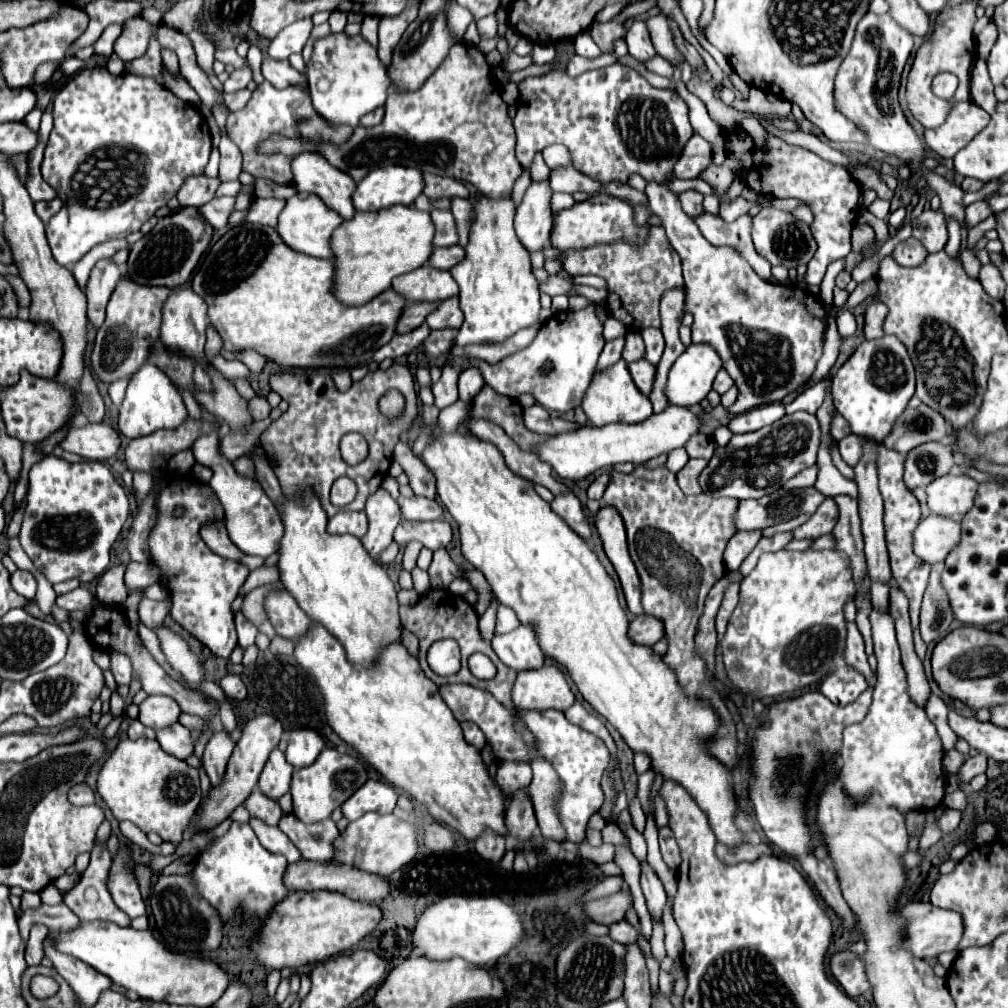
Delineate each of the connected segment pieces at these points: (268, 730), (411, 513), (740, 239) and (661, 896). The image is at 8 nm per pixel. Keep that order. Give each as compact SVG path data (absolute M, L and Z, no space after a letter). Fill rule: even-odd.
M261 714L261 716L255 716L255 718L247 720L247 724L243 726L241 738L235 744L235 750L233 750L233 754L229 758L225 780L217 788L211 788L209 798L203 802L201 818L199 818L199 824L197 824L199 830L207 830L207 828L213 828L213 826L221 824L225 818L229 818L229 814L239 804L243 804L245 798L249 798L249 794L257 786L259 774L261 774L271 750L277 748L279 740L281 740L281 734L283 734L281 722L277 718L273 718L273 716L269 716L269 714Z
M399 496L397 504L401 508L401 514L405 520L415 520L415 522L423 522L423 520L437 520L443 516L443 508L437 500L429 500L425 496Z
M701 214L697 220L697 226L701 230L701 234L713 244L713 246L729 246L729 248L737 248L737 252L741 252L741 258L745 258L751 268L757 272L757 276L761 276L763 280L771 278L771 264L761 258L751 242L751 218L745 214L739 220L727 224L717 216L711 214Z
M641 864L641 890L643 890L643 896L647 900L647 908L649 908L649 914L663 924L663 910L665 910L665 902L667 902L667 896L665 896L665 890L663 890L663 884L661 880L657 878L657 874L649 868L649 864Z

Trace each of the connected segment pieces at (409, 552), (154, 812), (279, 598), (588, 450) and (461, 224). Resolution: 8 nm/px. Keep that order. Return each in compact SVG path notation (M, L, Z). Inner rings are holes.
M411 542L411 544L405 548L405 552L403 552L403 568L405 568L407 572L411 572L411 570L415 568L415 560L417 560L417 554L419 554L421 548L423 548L423 546L421 546L419 542Z
M125 738L115 746L99 772L97 792L119 822L129 820L143 832L157 832L163 840L177 844L183 840L203 800L197 768L163 752L157 740L147 738Z
M273 588L265 596L265 612L279 636L297 640L311 628L311 620L287 590Z
M671 404L663 412L651 414L649 420L643 420L641 424L607 424L601 428L585 426L573 432L555 434L545 442L535 444L533 454L537 454L541 462L547 462L561 480L583 480L601 468L613 468L621 462L639 466L651 458L669 454L675 448L685 448L689 438L699 434L701 428L703 420L699 414L695 414L691 408Z
M451 198L451 212L455 216L457 230L459 230L459 246L465 246L469 242L471 224L475 220L473 204L469 200L465 200L465 198Z

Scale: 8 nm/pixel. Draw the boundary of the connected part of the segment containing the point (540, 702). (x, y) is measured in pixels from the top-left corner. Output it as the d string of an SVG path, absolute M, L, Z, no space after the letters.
M553 664L517 672L511 698L517 708L529 710L567 710L575 702L565 674Z

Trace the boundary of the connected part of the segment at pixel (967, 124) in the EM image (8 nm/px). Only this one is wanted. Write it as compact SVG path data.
M955 104L941 128L925 130L927 146L943 158L953 158L977 132L987 126L989 120L991 116L983 108L977 108L977 104Z

